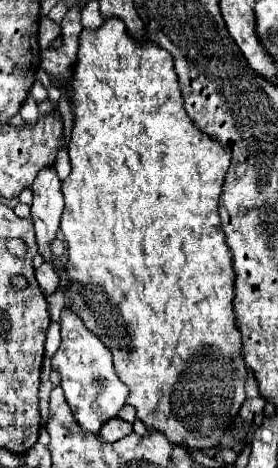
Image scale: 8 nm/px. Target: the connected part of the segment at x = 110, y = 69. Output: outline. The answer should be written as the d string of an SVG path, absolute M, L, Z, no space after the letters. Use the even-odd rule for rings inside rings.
M116 17L110 21L104 21L104 25L96 31L84 29L80 35L80 49L78 49L78 61L74 65L74 77L72 77L72 107L74 107L74 129L72 129L72 141L68 147L70 161L72 161L72 173L62 181L62 193L66 199L64 213L60 219L60 229L68 241L68 265L66 271L70 275L70 297L46 297L50 319L58 321L62 309L70 303L72 309L82 317L86 327L94 331L112 351L114 357L114 369L122 383L130 389L128 393L128 405L136 409L136 417L154 431L160 431L168 437L174 445L186 445L192 451L204 451L210 447L218 447L220 437L240 411L246 395L244 395L244 381L248 367L240 353L240 333L234 321L234 269L230 261L230 249L226 245L224 231L220 227L220 215L216 213L216 203L222 193L224 175L230 167L228 149L224 149L214 137L202 133L198 127L194 127L192 119L184 111L184 99L180 93L178 77L174 71L172 55L158 45L144 41L132 41L128 37L128 31L124 29L124 23ZM88 287L100 289L104 297L84 297L84 291Z

